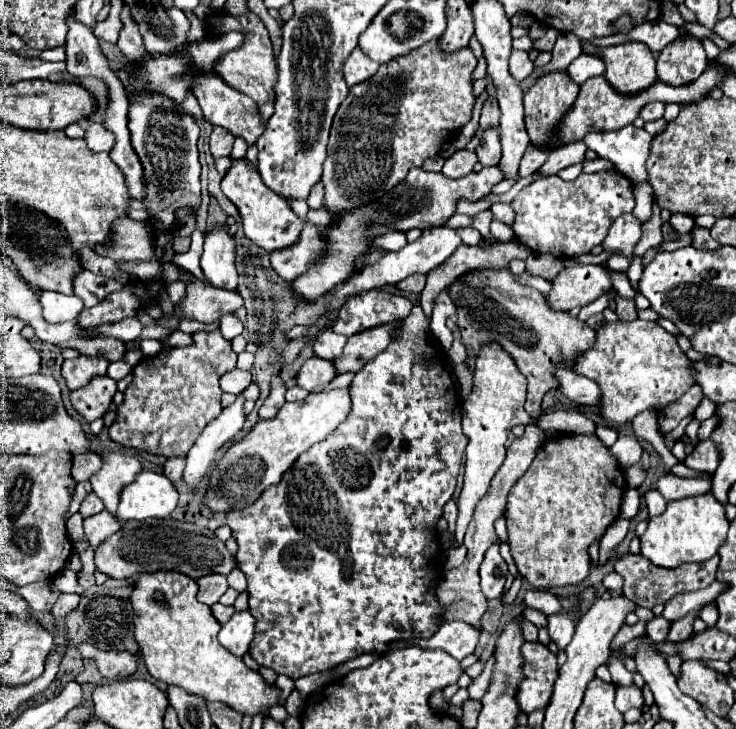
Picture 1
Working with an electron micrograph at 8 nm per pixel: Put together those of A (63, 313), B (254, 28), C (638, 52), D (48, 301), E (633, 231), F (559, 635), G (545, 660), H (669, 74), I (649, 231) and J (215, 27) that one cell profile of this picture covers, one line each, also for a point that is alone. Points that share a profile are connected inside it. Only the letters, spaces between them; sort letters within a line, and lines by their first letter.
A D
B J
C
E
F
G
H
I

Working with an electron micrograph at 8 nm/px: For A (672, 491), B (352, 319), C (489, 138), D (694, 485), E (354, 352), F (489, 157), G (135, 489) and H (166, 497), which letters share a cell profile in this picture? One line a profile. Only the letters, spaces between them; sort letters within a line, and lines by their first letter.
A D
B
C F
E
G H

